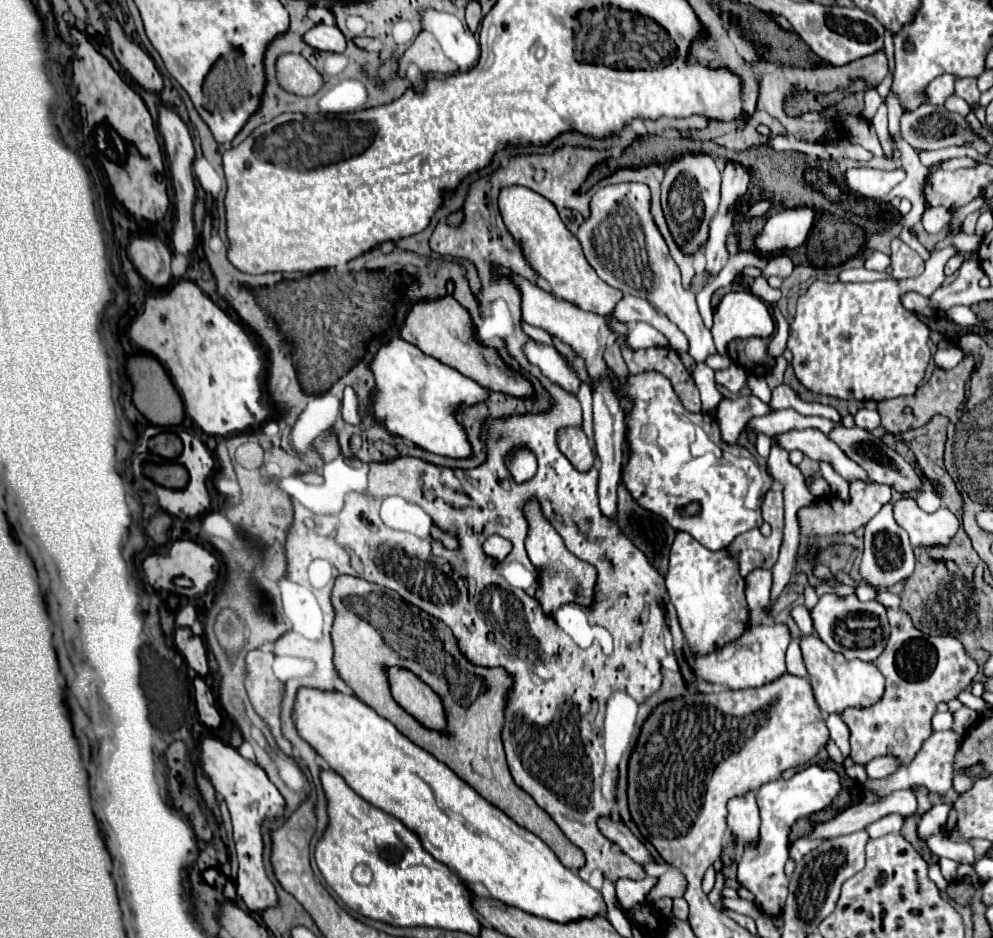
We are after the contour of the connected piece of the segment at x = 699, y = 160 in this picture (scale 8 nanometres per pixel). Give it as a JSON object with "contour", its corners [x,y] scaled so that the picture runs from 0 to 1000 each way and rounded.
{"contour":[[[690,164],[680,175],[670,177],[670,190],[666,194],[666,222],[676,245],[680,260],[690,271],[704,269],[714,252],[714,237],[724,217],[726,183],[714,164]]]}

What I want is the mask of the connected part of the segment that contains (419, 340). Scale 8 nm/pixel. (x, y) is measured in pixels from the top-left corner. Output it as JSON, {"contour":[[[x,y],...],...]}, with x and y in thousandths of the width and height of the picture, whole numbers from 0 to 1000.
{"contour":[[[456,316],[418,324],[410,337],[408,348],[404,350],[404,360],[418,367],[426,377],[444,384],[446,388],[462,394],[466,401],[472,401],[490,416],[507,418],[519,424],[537,422],[537,412],[531,405],[521,405],[511,388],[505,384],[501,373],[490,371],[480,362],[472,330],[468,330]]]}

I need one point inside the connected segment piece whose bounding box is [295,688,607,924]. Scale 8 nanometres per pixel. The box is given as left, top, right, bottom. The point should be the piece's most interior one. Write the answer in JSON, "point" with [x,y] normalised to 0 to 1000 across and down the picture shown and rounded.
{"point":[460,882]}

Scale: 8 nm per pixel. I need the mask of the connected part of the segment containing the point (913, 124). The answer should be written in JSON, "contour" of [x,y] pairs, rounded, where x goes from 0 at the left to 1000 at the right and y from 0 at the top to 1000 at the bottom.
{"contour":[[[930,111],[923,119],[911,119],[907,126],[907,143],[919,158],[927,160],[968,156],[984,149],[968,122],[960,122],[952,113],[942,111]]]}

